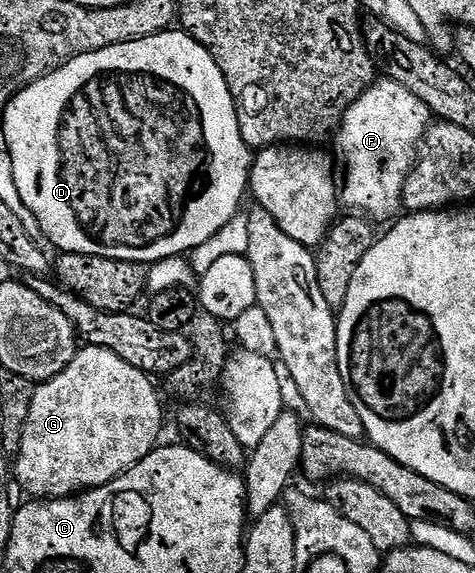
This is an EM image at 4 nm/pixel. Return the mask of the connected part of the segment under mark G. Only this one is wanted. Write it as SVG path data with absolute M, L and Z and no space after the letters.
M83 345L64 372L35 385L32 412L16 455L16 479L25 493L34 500L69 498L108 484L144 460L159 445L162 434L162 402L150 382L151 375L132 368L114 352Z

